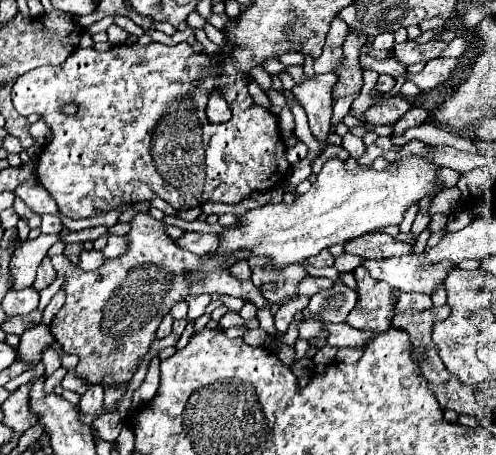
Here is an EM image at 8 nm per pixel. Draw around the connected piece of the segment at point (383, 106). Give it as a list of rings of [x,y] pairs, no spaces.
[[[372,89],[370,95],[372,95],[374,103],[364,111],[364,119],[368,119],[368,123],[374,123],[374,125],[394,125],[398,121],[398,117],[402,117],[412,107],[400,95],[384,97],[376,89]]]

